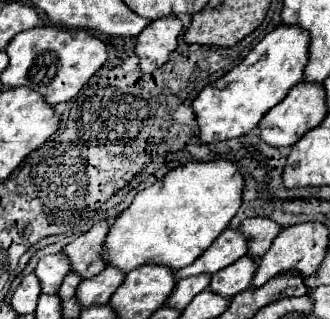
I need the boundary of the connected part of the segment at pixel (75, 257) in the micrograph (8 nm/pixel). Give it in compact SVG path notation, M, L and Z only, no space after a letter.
M100 220L86 234L82 234L64 248L66 256L72 260L72 272L80 274L82 278L90 278L106 268L106 260L102 252L108 230L110 224L106 220Z

